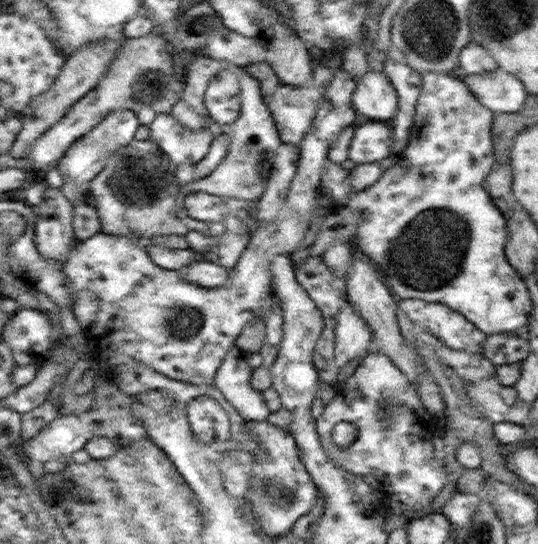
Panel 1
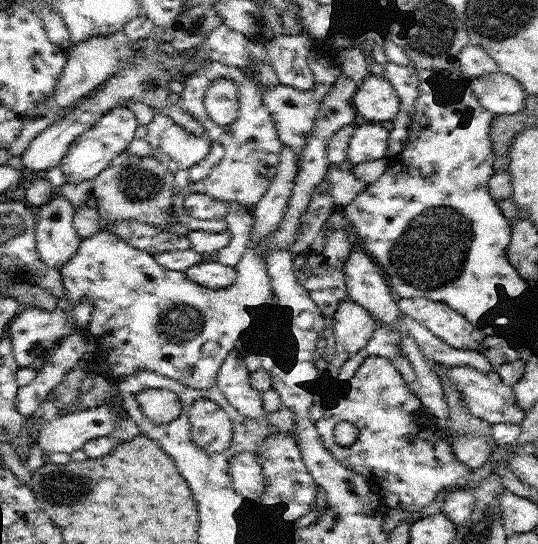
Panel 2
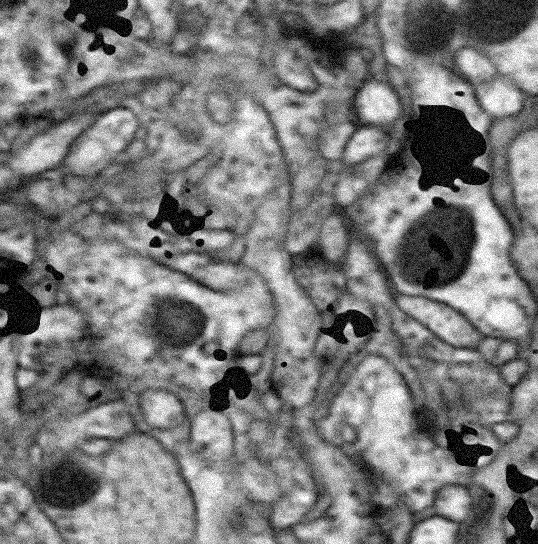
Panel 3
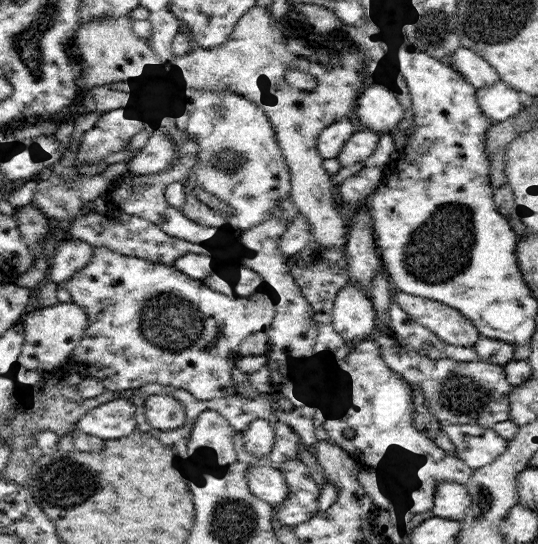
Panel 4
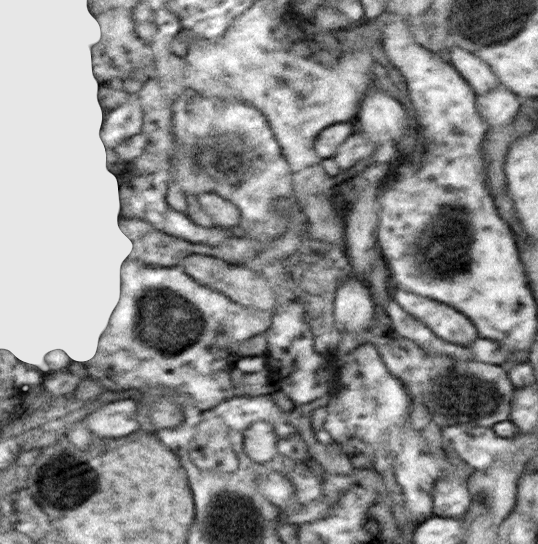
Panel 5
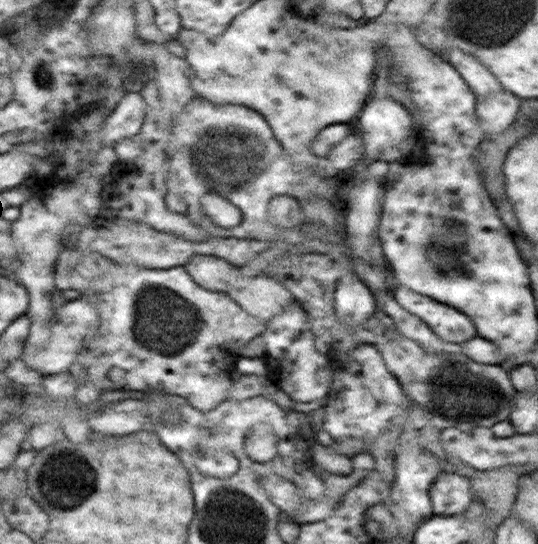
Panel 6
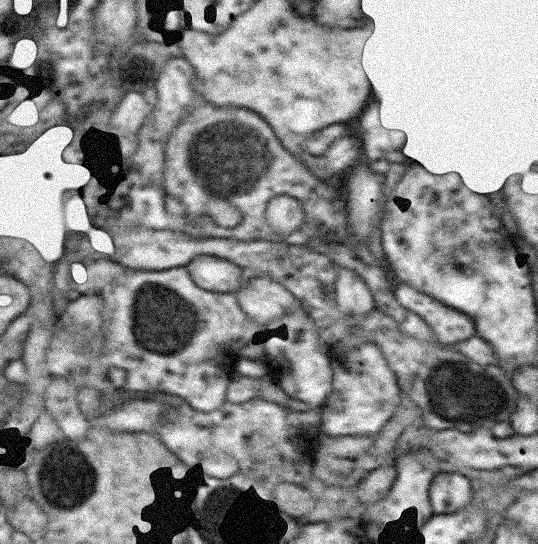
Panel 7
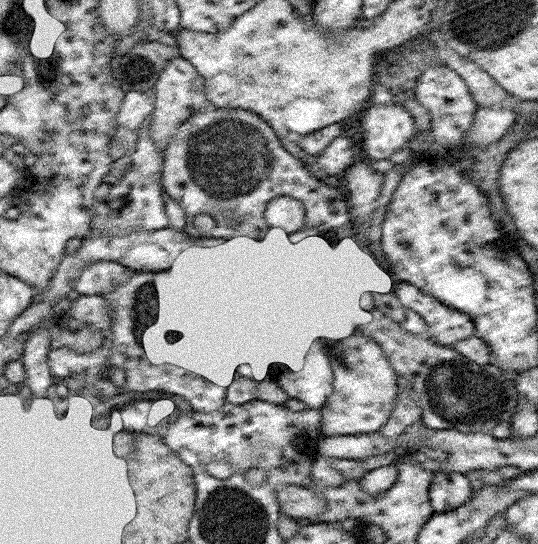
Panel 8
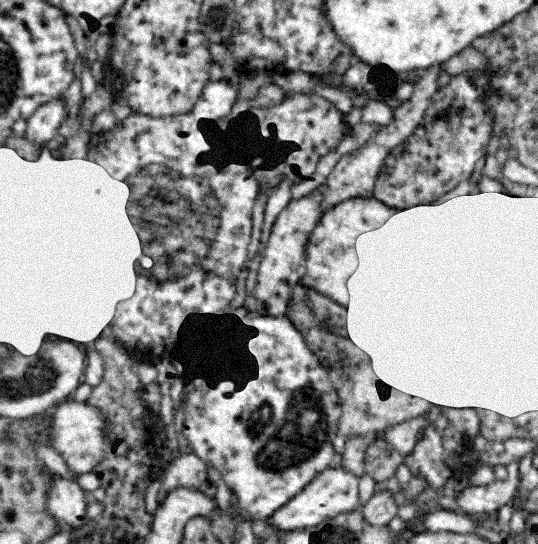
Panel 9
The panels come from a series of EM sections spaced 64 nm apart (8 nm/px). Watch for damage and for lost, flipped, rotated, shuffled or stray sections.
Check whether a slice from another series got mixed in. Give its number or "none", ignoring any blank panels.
9

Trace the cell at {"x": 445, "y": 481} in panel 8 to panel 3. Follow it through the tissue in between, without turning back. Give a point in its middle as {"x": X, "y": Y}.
{"x": 454, "y": 502}

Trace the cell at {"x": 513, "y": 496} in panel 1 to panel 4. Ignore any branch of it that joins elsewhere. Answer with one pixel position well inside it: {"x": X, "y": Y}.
{"x": 522, "y": 526}

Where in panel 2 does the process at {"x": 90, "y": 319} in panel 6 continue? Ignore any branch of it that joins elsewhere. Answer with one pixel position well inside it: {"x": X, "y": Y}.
{"x": 35, "y": 333}

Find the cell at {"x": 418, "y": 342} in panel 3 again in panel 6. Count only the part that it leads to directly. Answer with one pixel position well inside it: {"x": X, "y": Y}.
{"x": 226, "y": 150}

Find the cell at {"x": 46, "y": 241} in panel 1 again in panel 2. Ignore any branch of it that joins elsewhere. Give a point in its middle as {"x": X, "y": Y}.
{"x": 58, "y": 243}

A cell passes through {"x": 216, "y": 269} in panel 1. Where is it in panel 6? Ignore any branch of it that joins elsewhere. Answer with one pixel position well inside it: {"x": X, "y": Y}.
{"x": 260, "y": 295}

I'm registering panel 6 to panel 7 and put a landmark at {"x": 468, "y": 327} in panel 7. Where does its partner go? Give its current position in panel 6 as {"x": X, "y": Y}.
{"x": 468, "y": 327}

